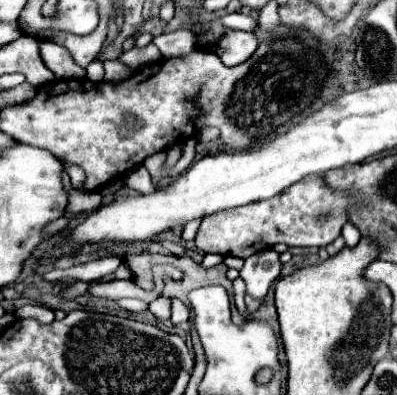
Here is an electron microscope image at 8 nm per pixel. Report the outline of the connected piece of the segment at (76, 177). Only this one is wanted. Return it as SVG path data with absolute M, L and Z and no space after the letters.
M68 163L64 165L64 169L66 169L66 173L70 175L70 179L72 179L72 185L80 189L86 178L84 171L80 169L80 167L76 167L76 165L68 165Z

